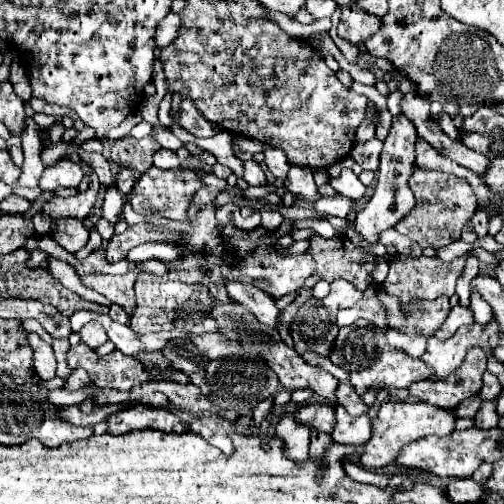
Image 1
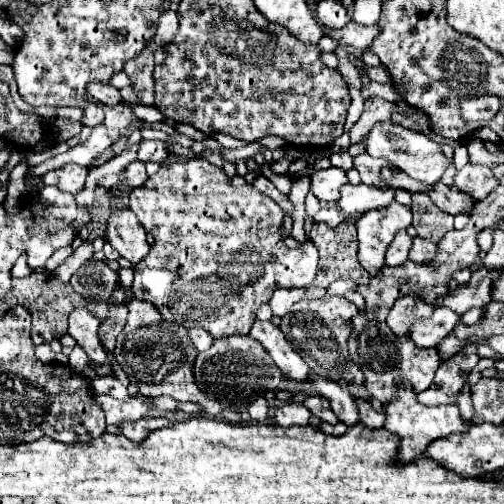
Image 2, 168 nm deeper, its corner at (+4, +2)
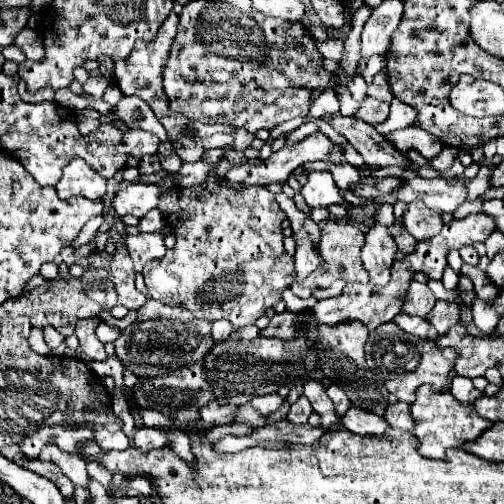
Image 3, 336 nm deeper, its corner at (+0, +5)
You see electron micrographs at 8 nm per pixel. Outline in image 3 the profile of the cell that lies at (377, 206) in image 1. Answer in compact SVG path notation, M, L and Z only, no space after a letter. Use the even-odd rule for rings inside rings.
M384 204L376 214L376 226L366 234L366 244L362 248L364 268L370 274L370 282L376 286L386 286L390 282L390 270L396 254L396 242L388 234L388 226L392 222L392 206Z

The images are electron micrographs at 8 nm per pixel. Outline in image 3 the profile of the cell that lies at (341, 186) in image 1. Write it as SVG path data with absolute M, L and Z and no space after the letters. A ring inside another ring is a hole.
M310 172L308 182L300 188L300 194L304 196L308 206L330 206L344 202L340 188L328 172Z

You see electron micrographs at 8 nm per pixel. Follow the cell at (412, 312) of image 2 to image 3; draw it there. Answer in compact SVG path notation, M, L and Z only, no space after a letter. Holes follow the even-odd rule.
M412 282L408 290L410 290L410 298L406 300L406 312L414 316L426 316L436 304L436 298L430 292L430 288L422 282Z

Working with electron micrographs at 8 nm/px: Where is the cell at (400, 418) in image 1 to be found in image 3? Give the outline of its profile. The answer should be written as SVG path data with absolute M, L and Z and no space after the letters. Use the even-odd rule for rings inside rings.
M428 384L420 386L416 392L416 402L412 404L412 414L416 418L416 426L412 434L420 440L420 454L426 458L440 460L448 448L462 448L466 442L474 442L484 430L492 426L490 420L478 416L472 404L458 402L450 392L434 392Z

